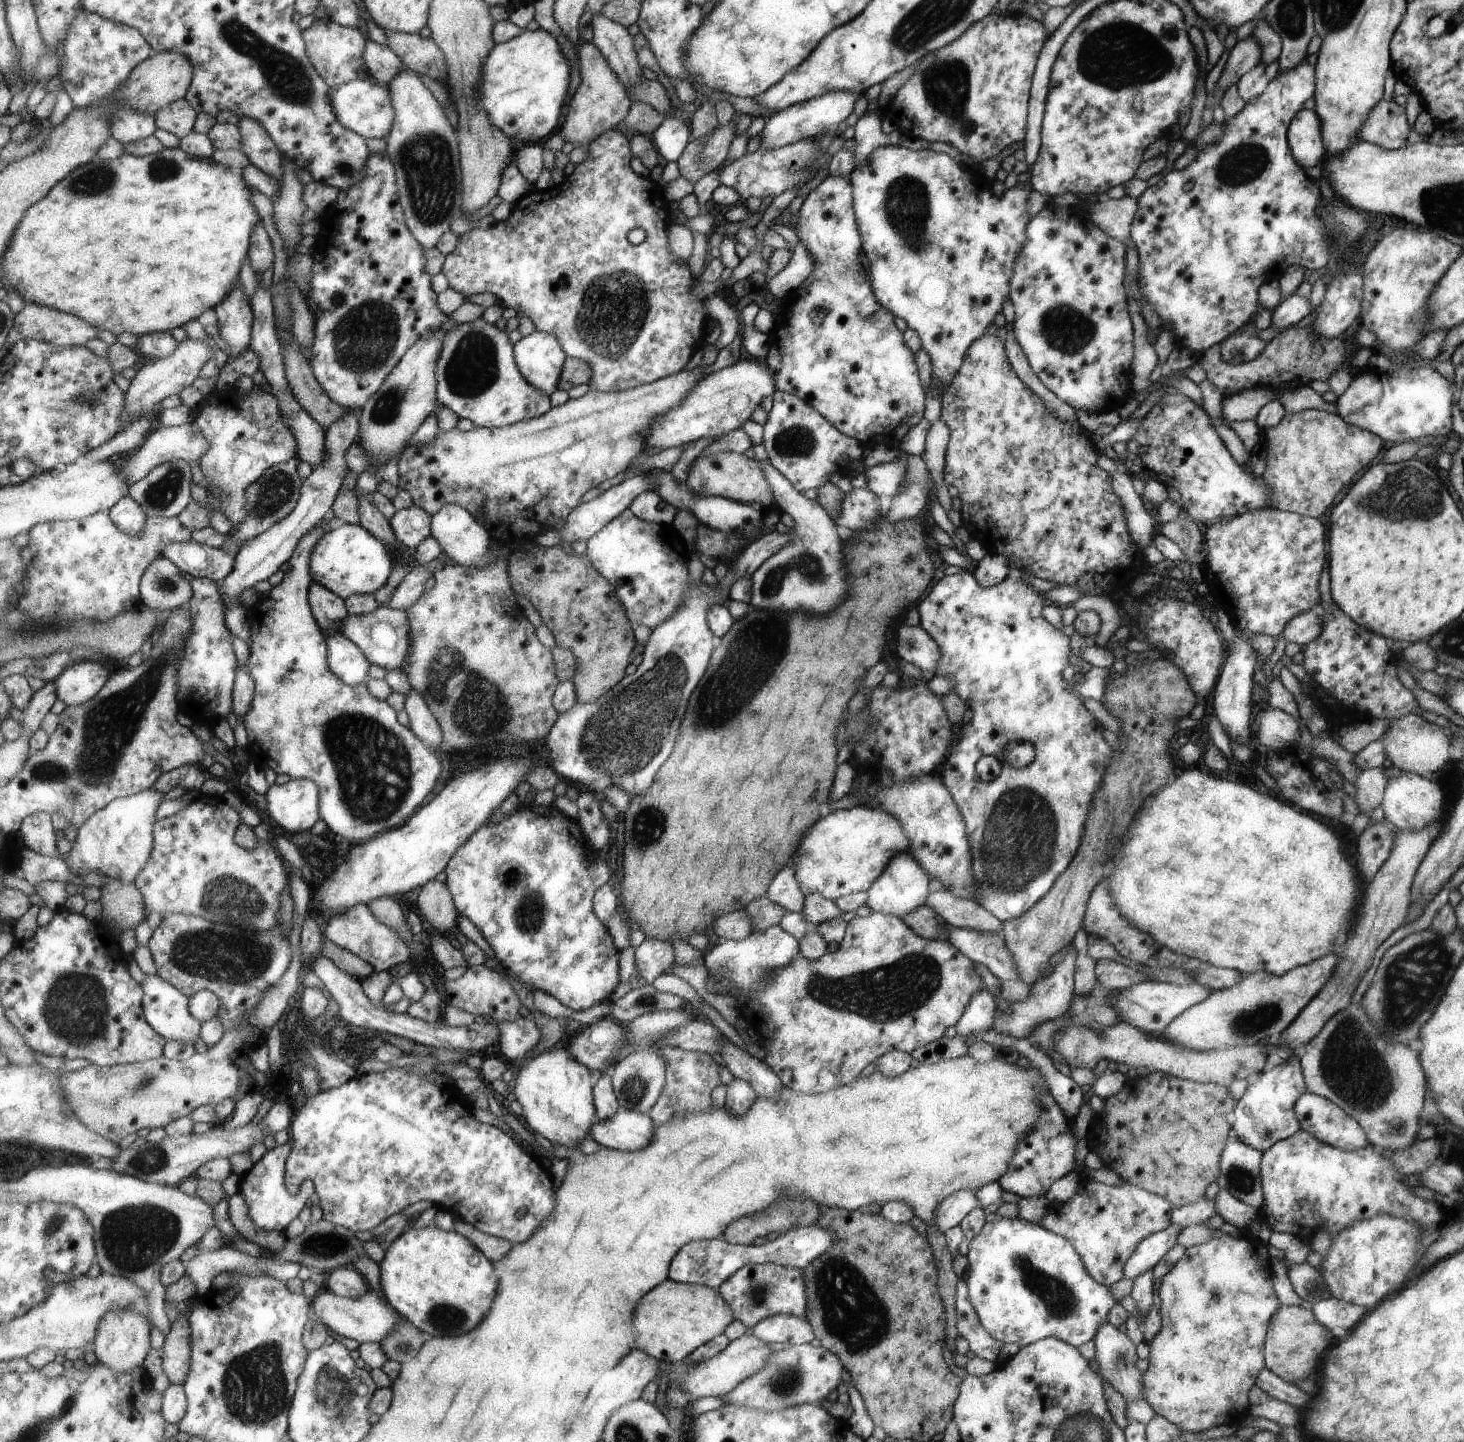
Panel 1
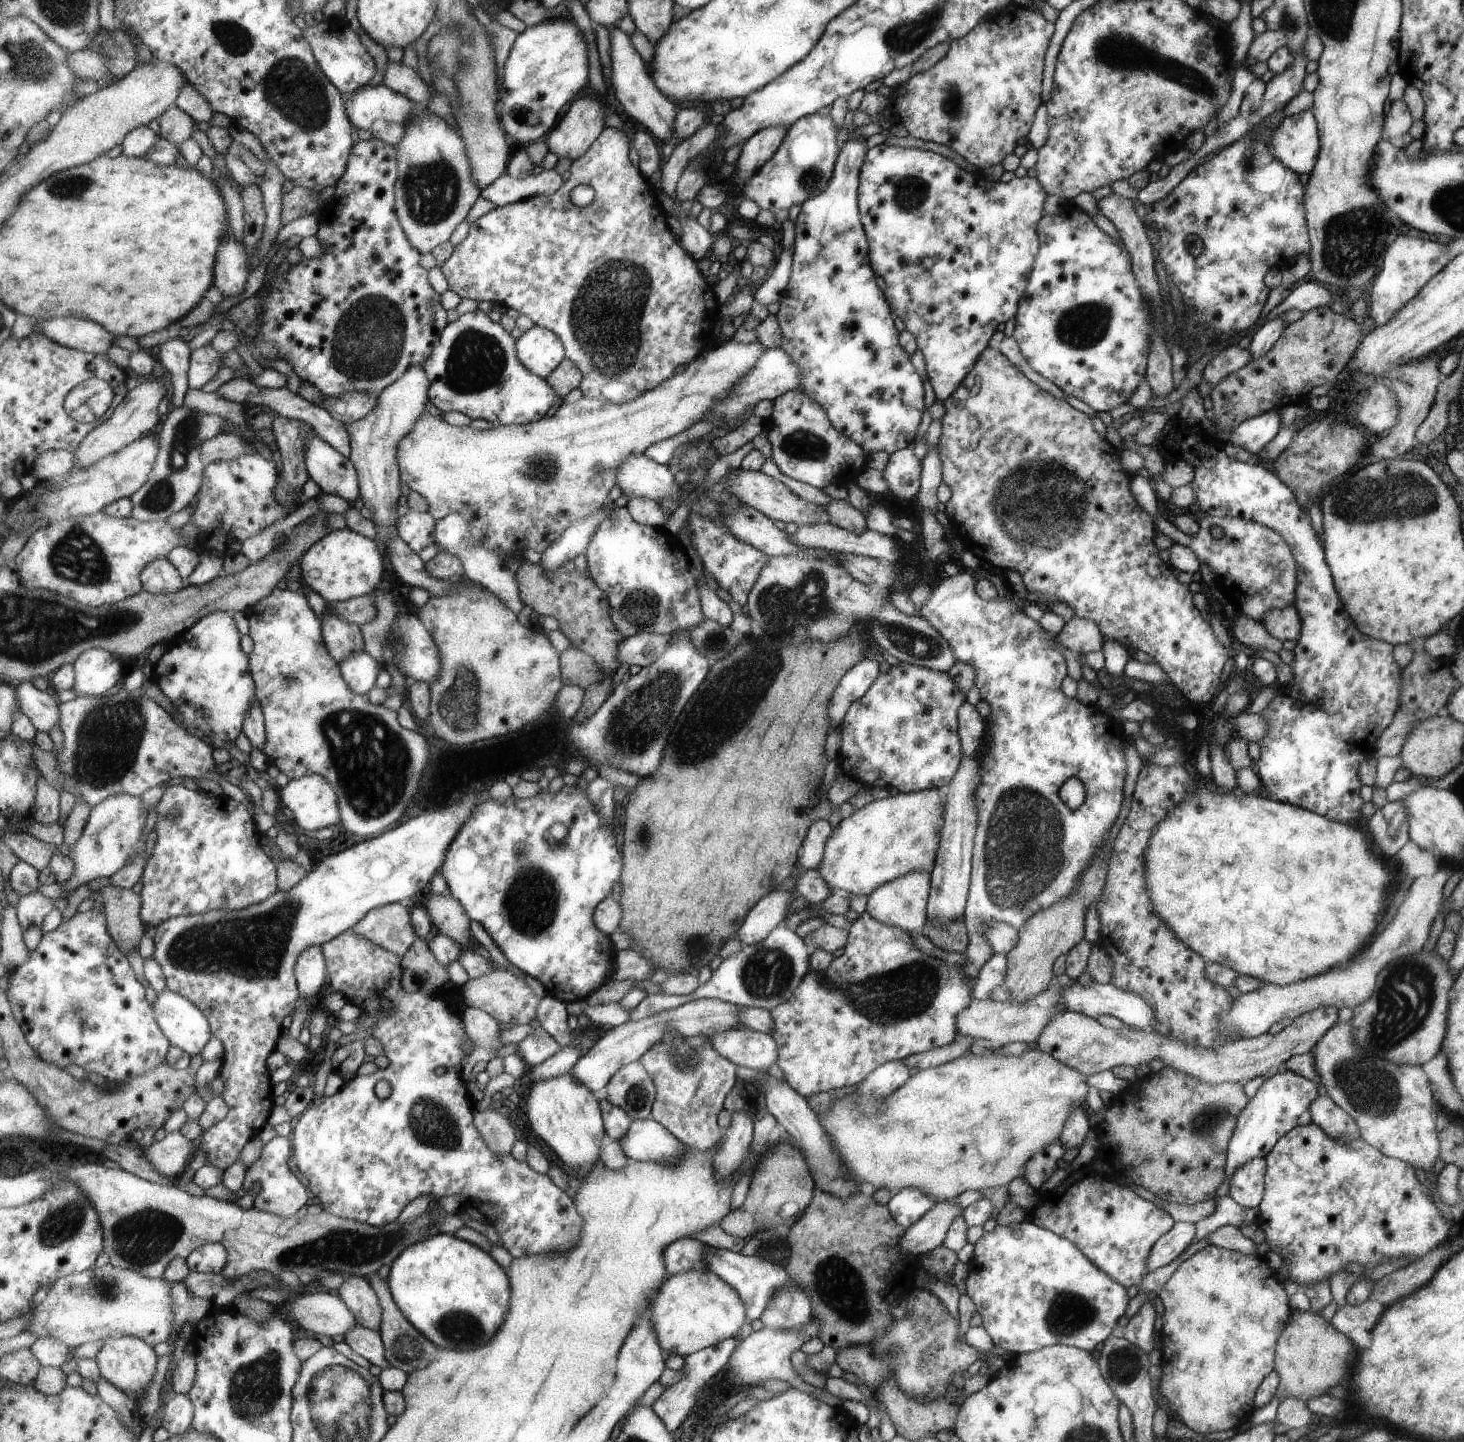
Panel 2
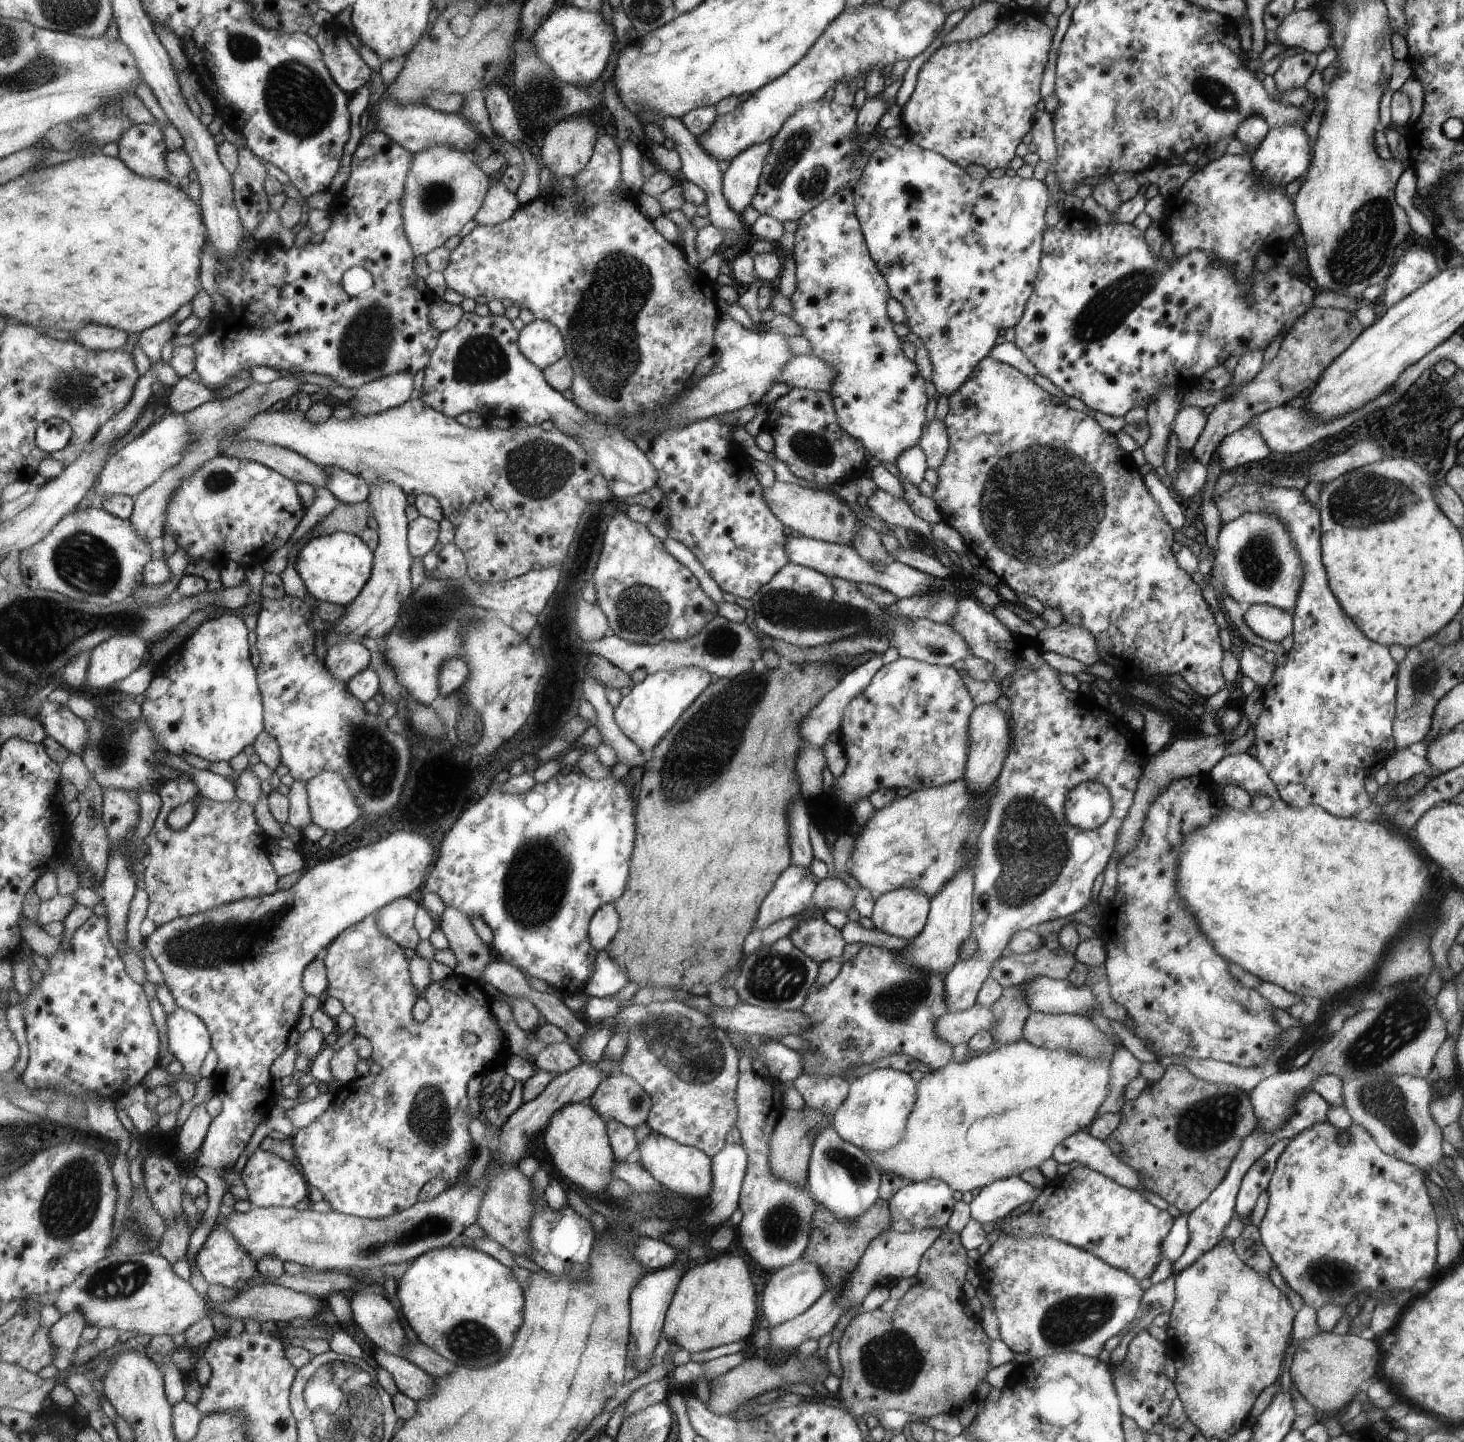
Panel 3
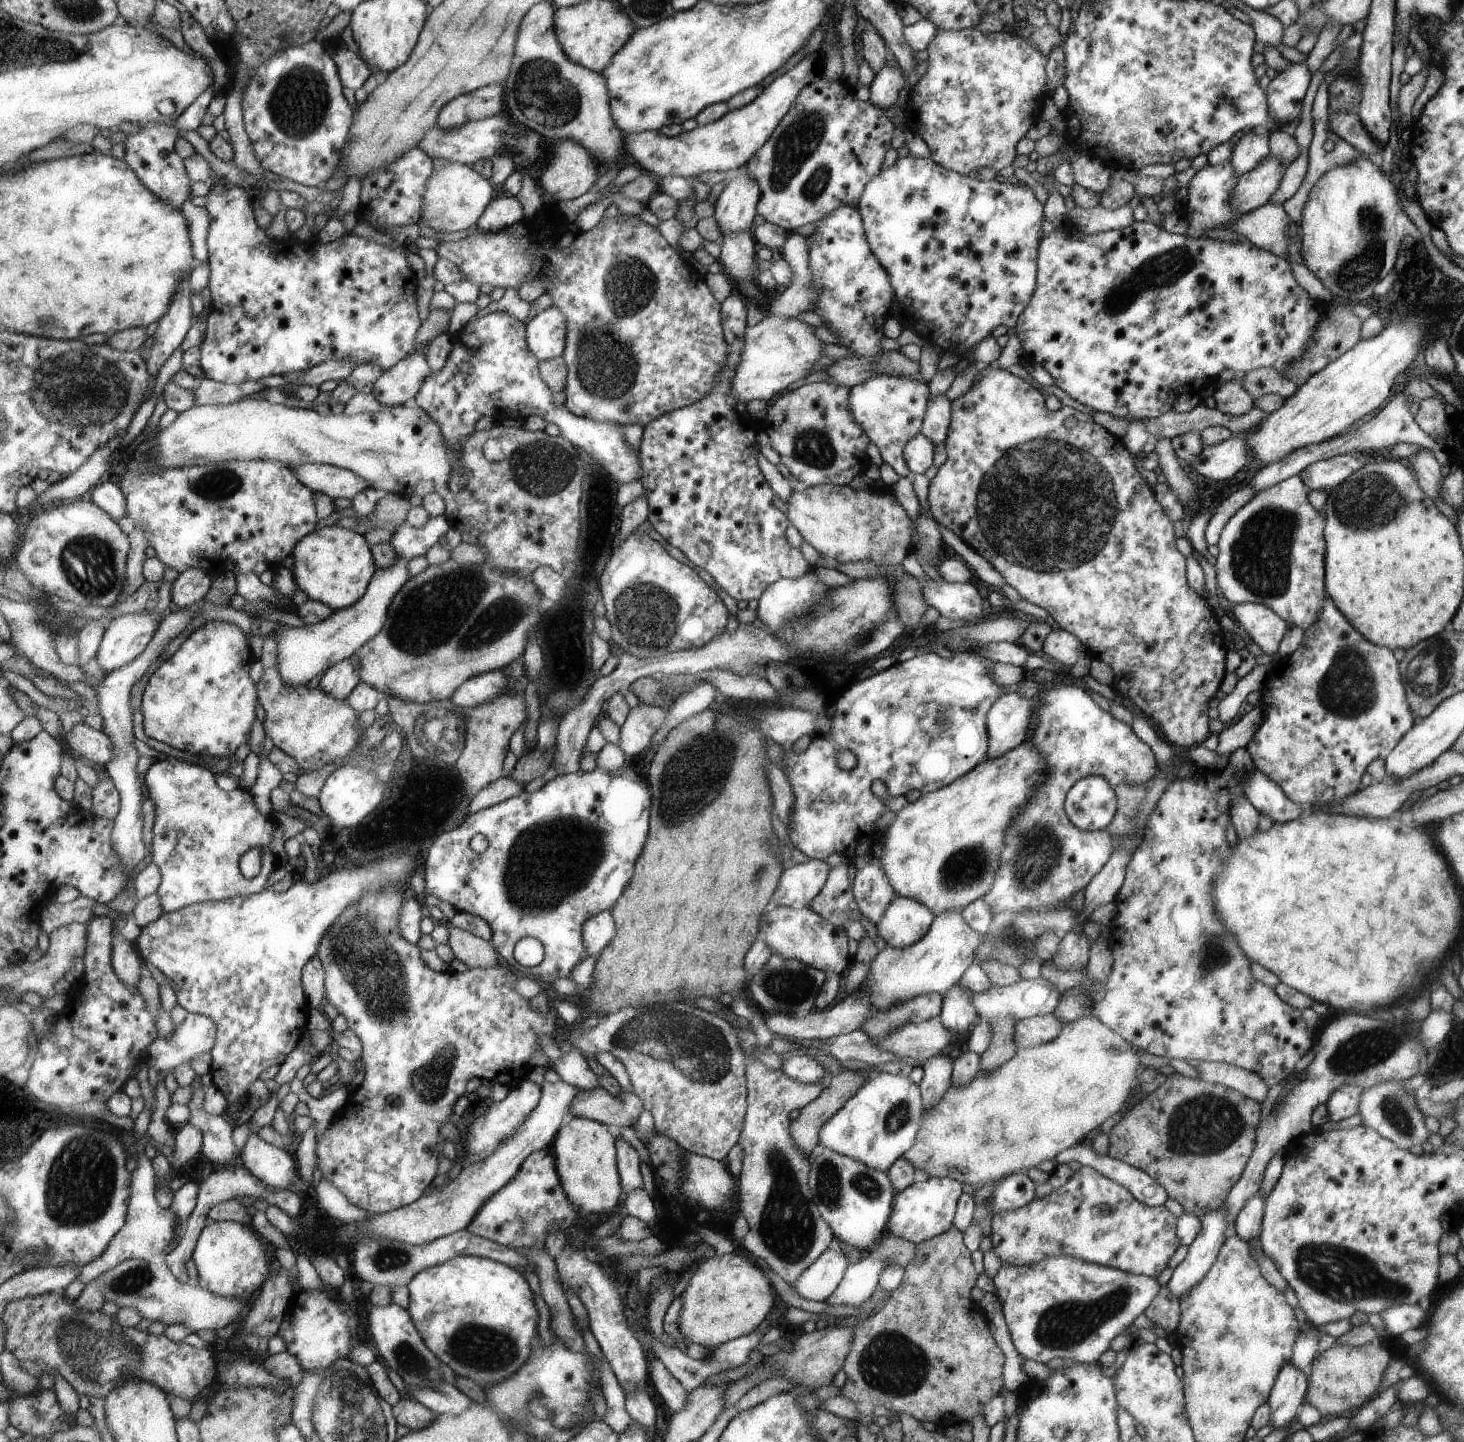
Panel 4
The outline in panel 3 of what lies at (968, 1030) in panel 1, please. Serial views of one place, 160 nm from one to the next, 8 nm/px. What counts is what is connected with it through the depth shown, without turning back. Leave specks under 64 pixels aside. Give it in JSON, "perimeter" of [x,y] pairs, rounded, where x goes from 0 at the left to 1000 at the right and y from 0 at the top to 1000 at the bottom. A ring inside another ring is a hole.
{"perimeter":[[[712,656],[708,660],[705,660],[701,662],[689,660],[688,663],[684,663],[678,669],[675,677],[677,677],[680,681],[684,684],[688,685],[691,682],[696,682],[699,680],[708,678],[716,678],[718,679],[729,679],[729,675],[732,674],[734,666],[733,662],[727,660],[724,657],[722,660],[718,660],[715,656]]]}

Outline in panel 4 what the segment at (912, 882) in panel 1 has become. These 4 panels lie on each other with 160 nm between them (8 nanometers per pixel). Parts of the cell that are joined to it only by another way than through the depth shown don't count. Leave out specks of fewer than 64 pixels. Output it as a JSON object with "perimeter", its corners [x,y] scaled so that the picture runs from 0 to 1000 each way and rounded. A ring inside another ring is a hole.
{"perimeter":[[[613,621],[598,642],[606,656],[617,658],[632,649],[637,637],[631,627]]]}

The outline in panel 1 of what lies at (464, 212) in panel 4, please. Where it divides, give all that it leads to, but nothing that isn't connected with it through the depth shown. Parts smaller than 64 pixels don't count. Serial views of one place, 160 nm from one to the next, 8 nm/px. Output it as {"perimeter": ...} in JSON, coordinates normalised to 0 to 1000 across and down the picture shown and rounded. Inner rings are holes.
{"perimeter":[[[277,46],[270,53],[266,61],[270,84],[264,98],[264,105],[270,114],[274,142],[279,158],[284,166],[290,173],[294,173],[298,171],[304,161],[307,161],[307,155],[315,151],[316,121],[314,94],[310,82],[306,82],[286,51]]]}

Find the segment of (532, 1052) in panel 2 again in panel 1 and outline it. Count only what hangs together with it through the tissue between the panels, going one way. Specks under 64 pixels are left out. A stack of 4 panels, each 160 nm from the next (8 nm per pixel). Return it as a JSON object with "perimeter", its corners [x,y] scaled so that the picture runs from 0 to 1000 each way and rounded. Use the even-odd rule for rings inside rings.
{"perimeter":[[[362,705],[352,706],[349,709],[339,709],[341,711],[342,729],[348,736],[358,734],[363,727],[370,723],[370,714]]]}

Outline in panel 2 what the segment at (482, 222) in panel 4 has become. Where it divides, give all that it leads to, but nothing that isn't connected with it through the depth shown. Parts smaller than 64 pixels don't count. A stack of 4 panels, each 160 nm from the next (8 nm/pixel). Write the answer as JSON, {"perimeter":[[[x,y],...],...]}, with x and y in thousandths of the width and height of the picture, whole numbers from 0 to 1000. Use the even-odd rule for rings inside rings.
{"perimeter":[[[379,117],[363,121],[359,123],[350,123],[346,120],[335,129],[329,132],[329,137],[339,144],[351,141],[367,135],[376,136],[385,129],[385,122]]]}

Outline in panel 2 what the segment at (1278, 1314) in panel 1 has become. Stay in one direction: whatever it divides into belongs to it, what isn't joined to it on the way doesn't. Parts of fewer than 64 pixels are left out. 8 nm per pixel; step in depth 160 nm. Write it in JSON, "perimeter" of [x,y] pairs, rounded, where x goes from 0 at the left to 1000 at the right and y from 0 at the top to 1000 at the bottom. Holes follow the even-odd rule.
{"perimeter":[[[883,910],[880,913],[880,917],[875,922],[875,926],[872,926],[872,935],[870,936],[870,950],[874,956],[870,969],[893,972],[904,967],[909,961],[920,954],[923,940],[923,929],[911,922],[908,917],[897,910]]]}

